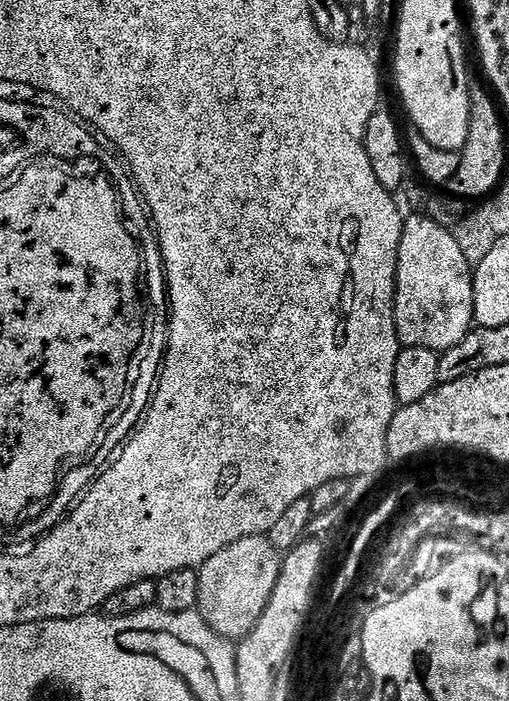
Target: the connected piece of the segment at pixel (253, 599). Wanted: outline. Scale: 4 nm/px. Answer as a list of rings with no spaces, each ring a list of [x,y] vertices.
[[[267,535],[247,536],[226,546],[198,569],[198,611],[218,635],[229,642],[249,636],[266,610],[278,582],[282,556]]]

